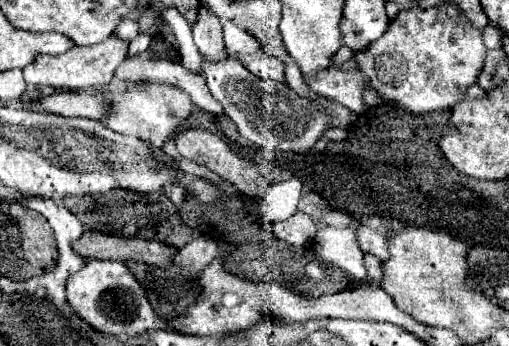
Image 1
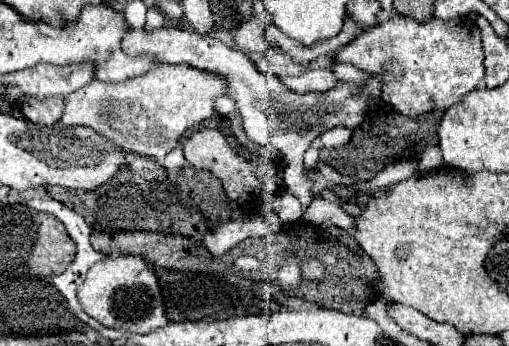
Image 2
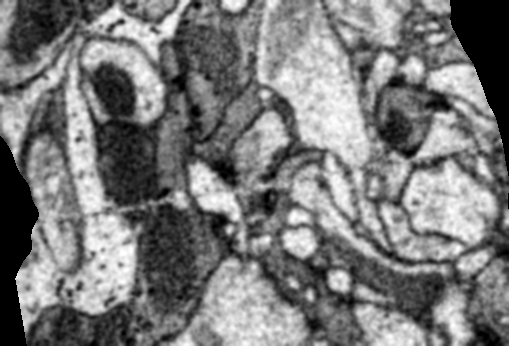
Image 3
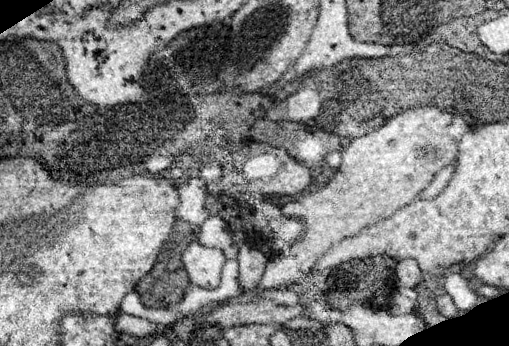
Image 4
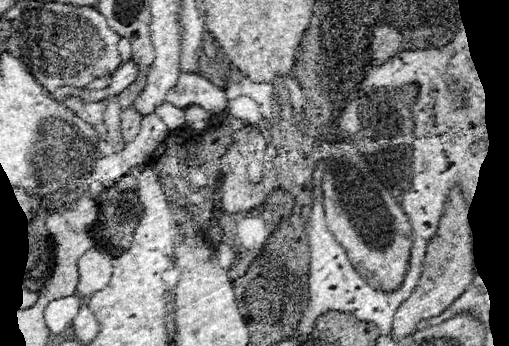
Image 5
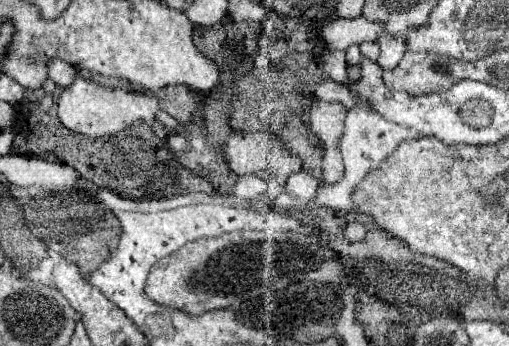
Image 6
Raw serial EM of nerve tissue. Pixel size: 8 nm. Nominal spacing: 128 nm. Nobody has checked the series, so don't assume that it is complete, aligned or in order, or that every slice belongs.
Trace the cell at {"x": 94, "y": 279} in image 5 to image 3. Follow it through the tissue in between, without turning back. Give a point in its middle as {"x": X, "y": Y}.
{"x": 381, "y": 73}

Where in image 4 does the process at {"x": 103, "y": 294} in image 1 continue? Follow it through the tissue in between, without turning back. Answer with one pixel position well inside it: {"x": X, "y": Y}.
{"x": 268, "y": 32}

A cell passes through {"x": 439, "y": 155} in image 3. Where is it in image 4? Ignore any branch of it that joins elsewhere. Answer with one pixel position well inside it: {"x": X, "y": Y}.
{"x": 369, "y": 328}

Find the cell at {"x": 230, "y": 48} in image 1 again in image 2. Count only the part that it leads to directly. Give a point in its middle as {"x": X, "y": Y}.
{"x": 250, "y": 36}

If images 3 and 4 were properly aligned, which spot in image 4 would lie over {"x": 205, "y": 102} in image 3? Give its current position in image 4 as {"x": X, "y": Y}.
{"x": 301, "y": 100}

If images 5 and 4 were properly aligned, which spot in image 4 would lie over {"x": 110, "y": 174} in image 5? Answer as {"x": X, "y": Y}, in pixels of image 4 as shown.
{"x": 316, "y": 303}

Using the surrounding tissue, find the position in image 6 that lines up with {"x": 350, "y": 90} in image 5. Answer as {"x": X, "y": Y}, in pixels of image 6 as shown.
{"x": 325, "y": 278}

